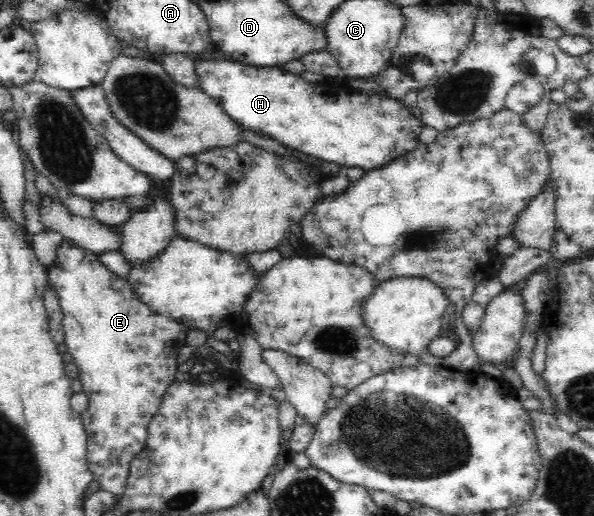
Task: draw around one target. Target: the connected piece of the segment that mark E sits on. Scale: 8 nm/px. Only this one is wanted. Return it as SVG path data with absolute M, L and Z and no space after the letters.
M63 240L57 261L47 269L48 283L55 286L61 310L62 328L67 353L79 370L82 392L88 399L87 407L80 414L87 434L87 465L101 490L119 497L125 491L131 461L145 453L148 425L159 411L167 386L179 377L177 363L179 351L185 347L185 337L191 328L177 321L154 314L131 291L126 280L109 271L99 260L99 254L74 247L70 240Z

